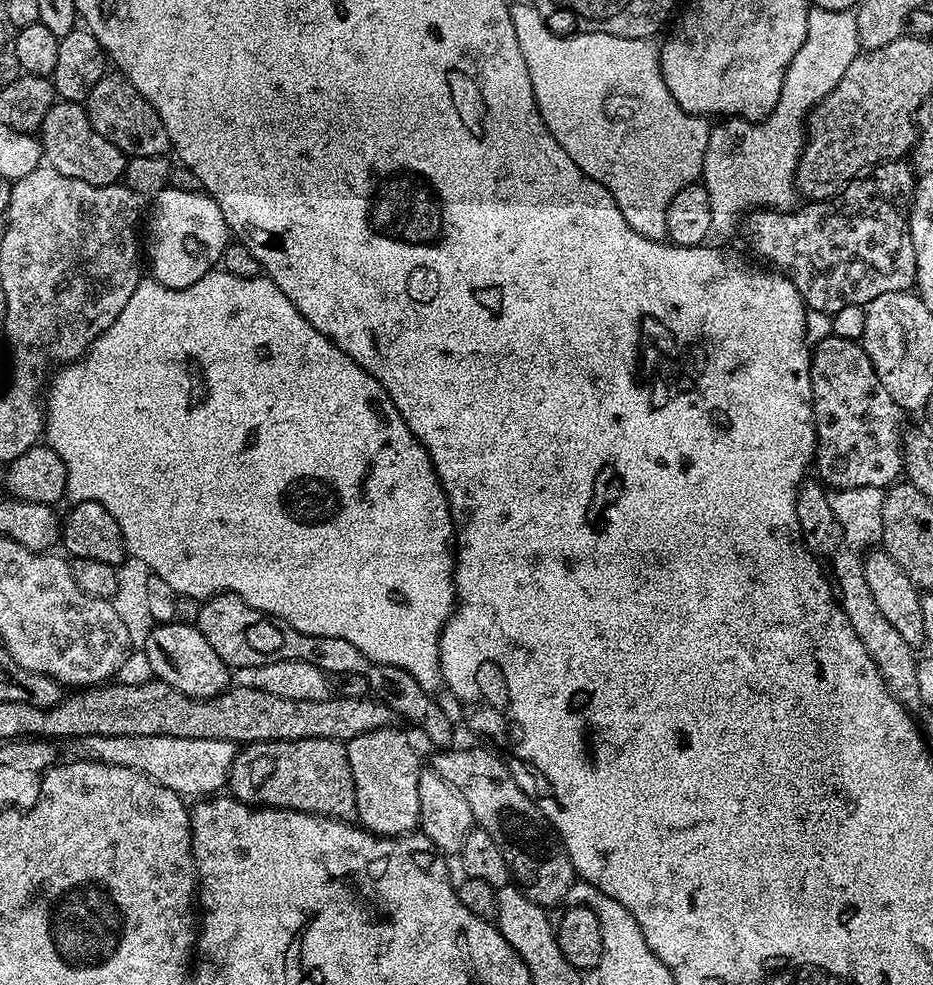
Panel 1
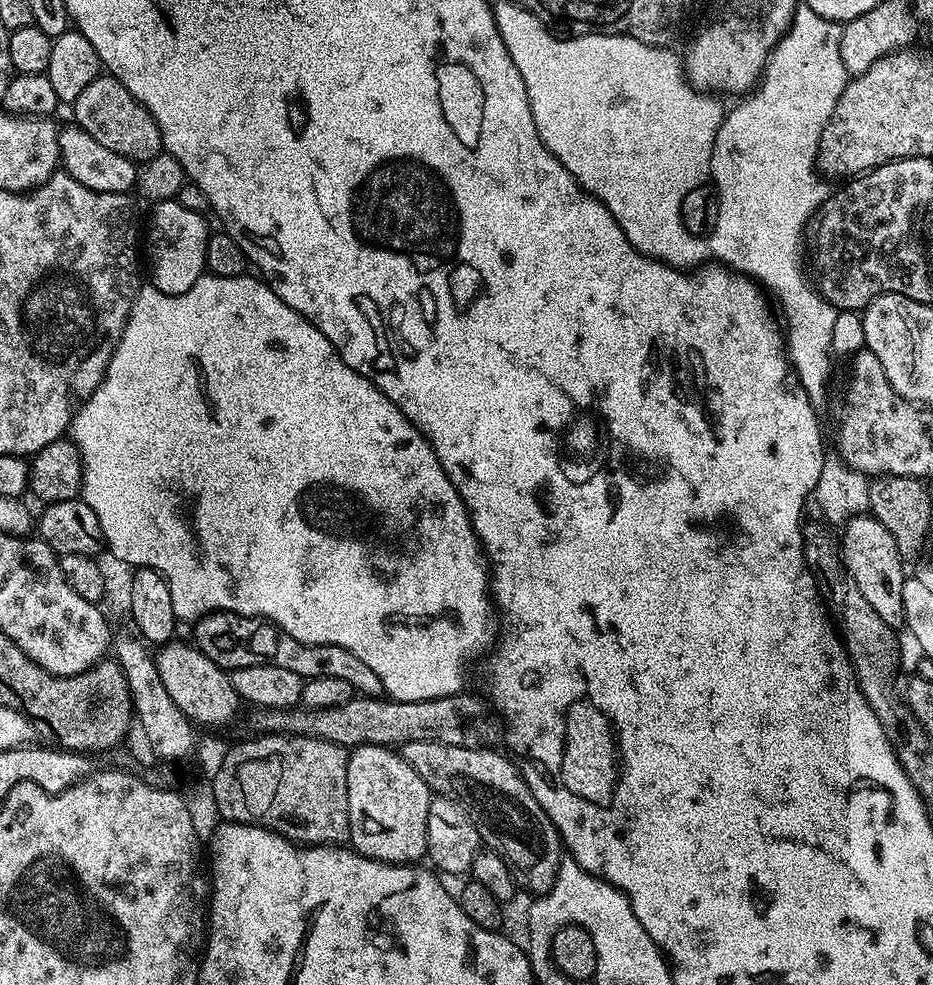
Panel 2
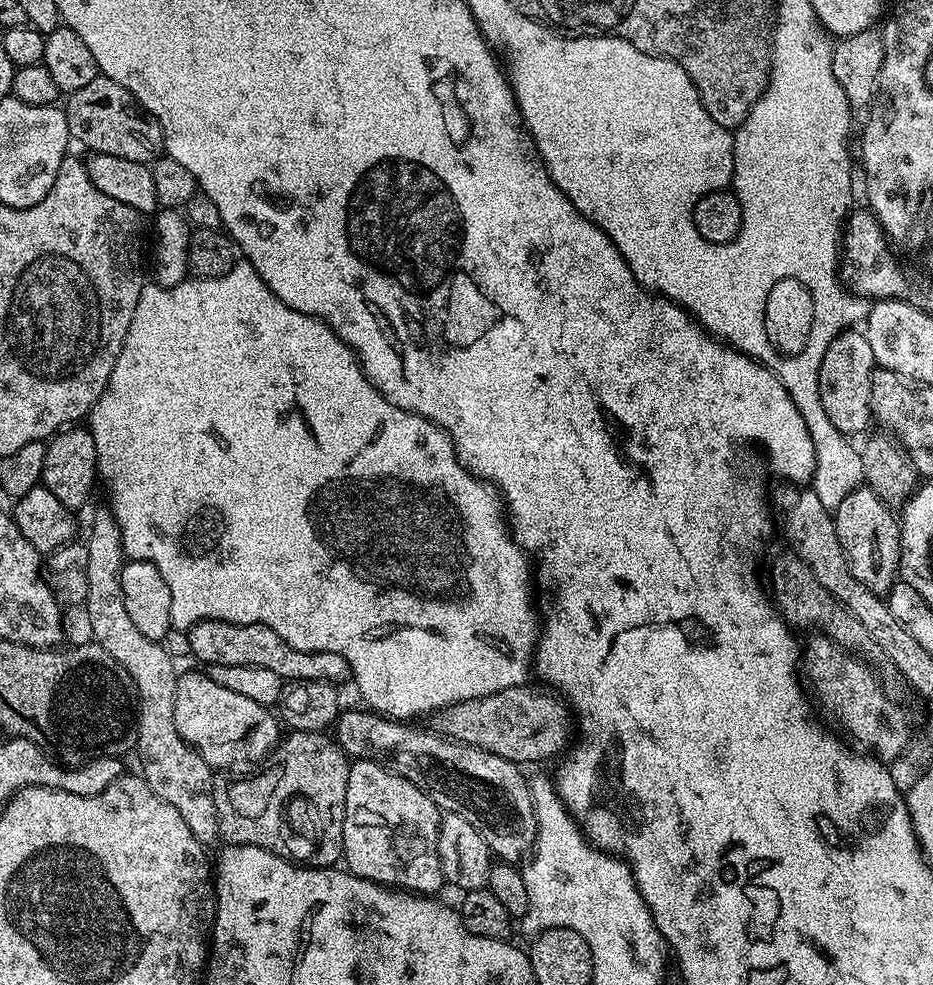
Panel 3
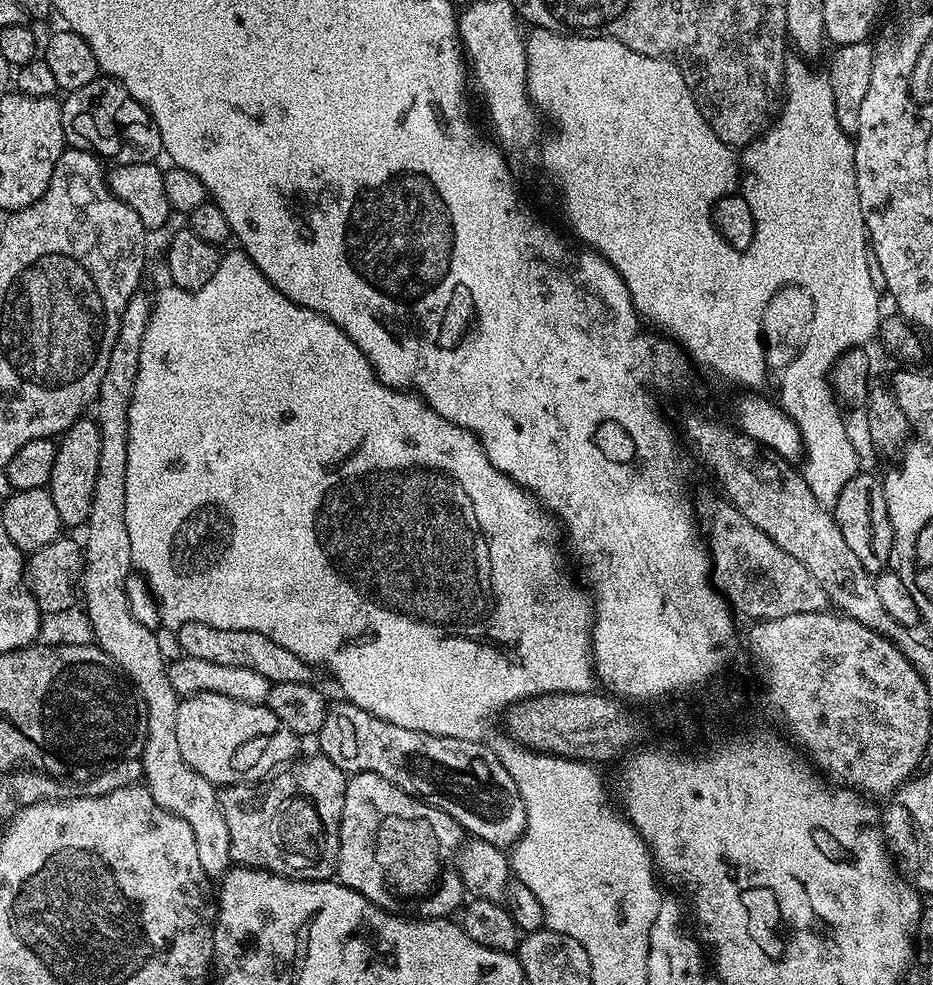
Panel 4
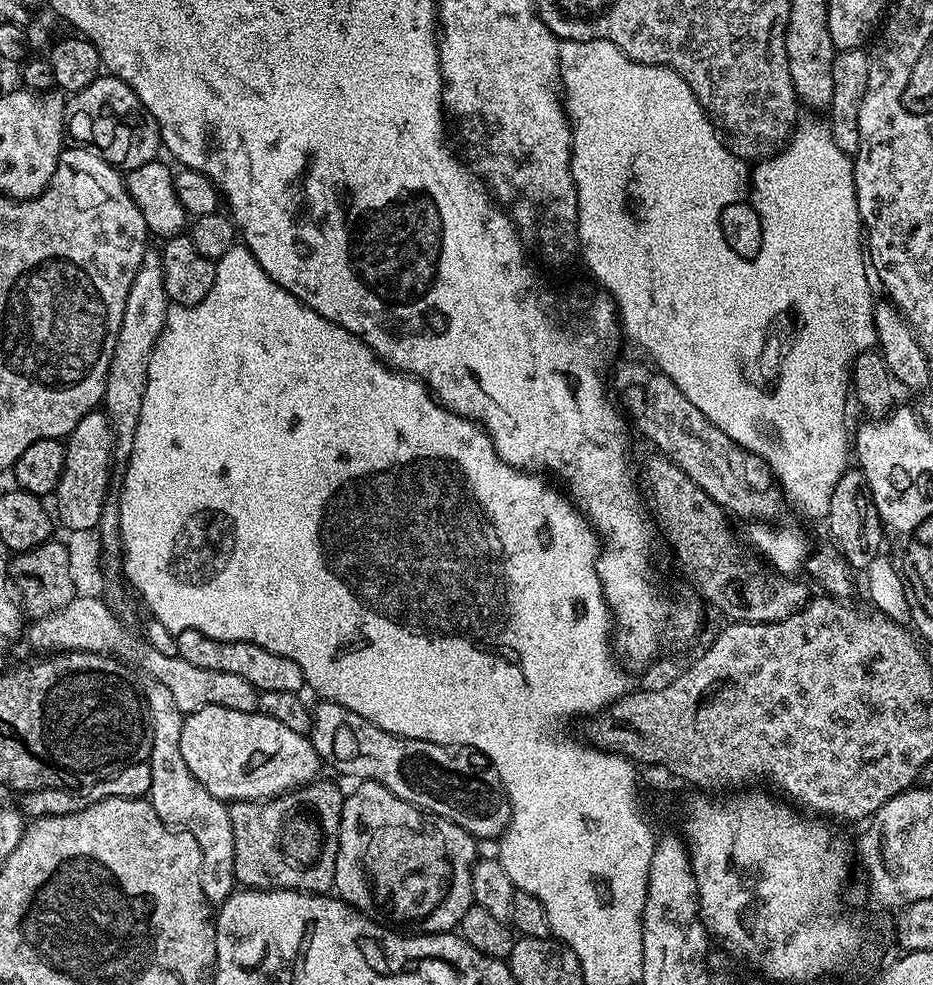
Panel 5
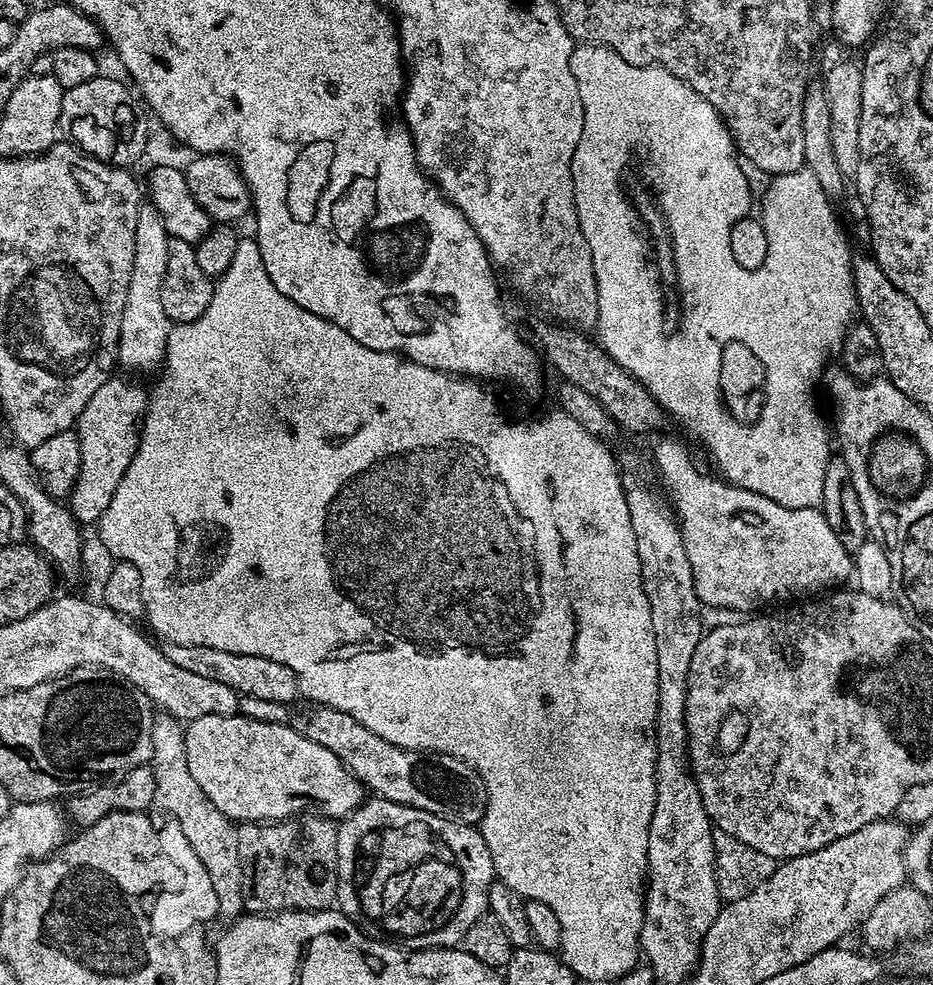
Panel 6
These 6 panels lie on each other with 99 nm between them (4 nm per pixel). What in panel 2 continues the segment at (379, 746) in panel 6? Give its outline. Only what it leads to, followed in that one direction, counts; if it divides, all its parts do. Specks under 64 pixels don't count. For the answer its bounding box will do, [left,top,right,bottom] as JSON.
[398,742,562,894]

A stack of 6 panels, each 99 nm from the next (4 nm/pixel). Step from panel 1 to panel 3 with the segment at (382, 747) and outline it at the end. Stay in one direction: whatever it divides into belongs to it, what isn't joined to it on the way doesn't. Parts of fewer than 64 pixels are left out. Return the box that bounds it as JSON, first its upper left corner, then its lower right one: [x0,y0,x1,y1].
[342,760,446,894]

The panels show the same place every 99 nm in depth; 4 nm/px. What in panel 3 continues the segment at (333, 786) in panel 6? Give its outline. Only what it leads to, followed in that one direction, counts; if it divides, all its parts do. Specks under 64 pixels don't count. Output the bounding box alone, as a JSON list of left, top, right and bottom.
[174,671,282,770]

